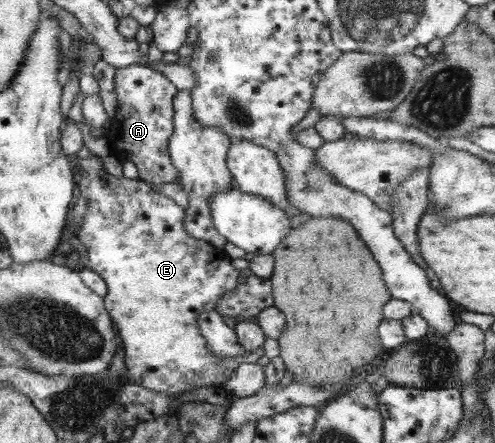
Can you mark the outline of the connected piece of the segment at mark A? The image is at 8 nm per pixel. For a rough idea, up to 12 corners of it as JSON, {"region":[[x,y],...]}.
{"region":[[116,68],[110,154],[152,187],[177,184],[168,142],[179,89]]}

